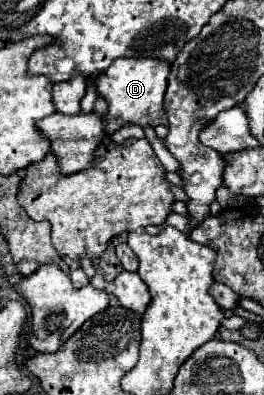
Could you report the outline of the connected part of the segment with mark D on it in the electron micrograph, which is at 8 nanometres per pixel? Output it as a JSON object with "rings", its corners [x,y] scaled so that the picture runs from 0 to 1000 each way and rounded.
{"rings":[[[439,149],[394,185],[371,185],[356,215],[364,235],[409,261],[394,291],[394,332],[424,342],[470,311],[515,311],[530,322],[636,316],[621,281],[621,230],[644,165],[606,149]]]}

